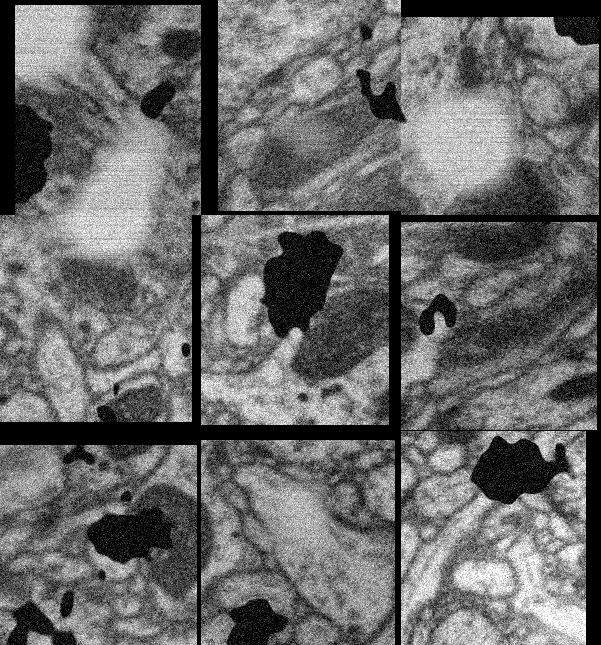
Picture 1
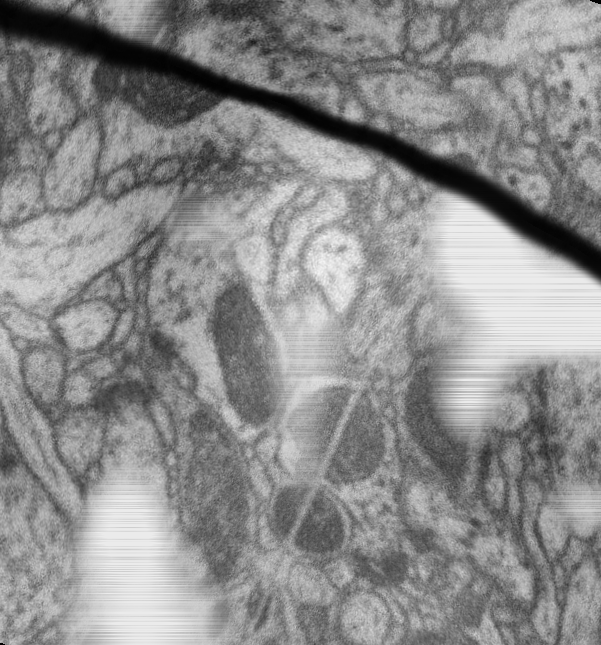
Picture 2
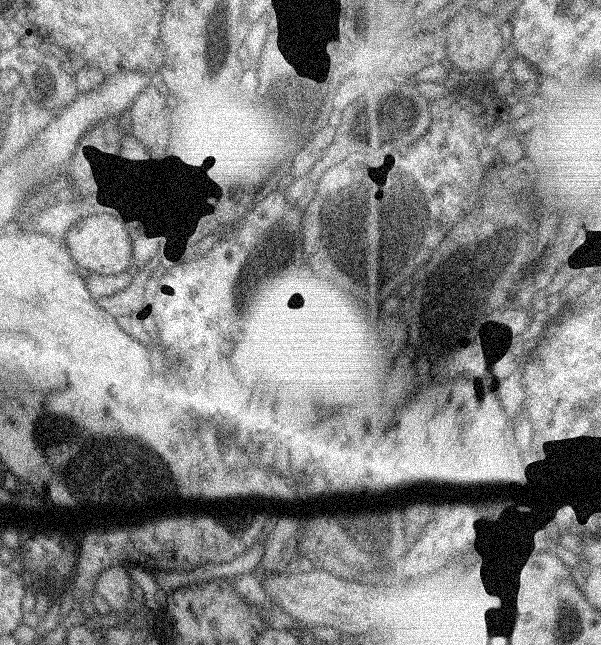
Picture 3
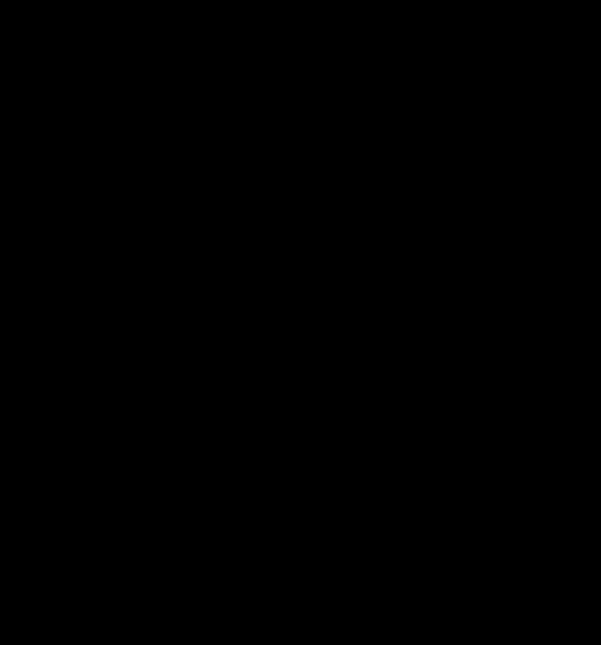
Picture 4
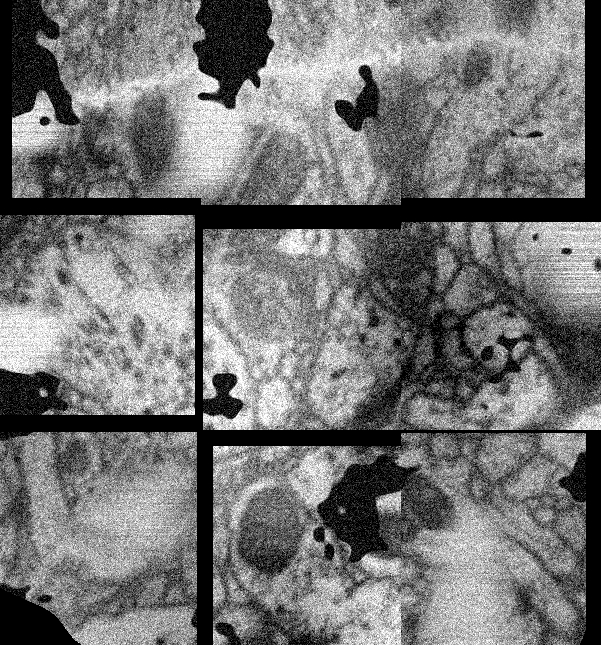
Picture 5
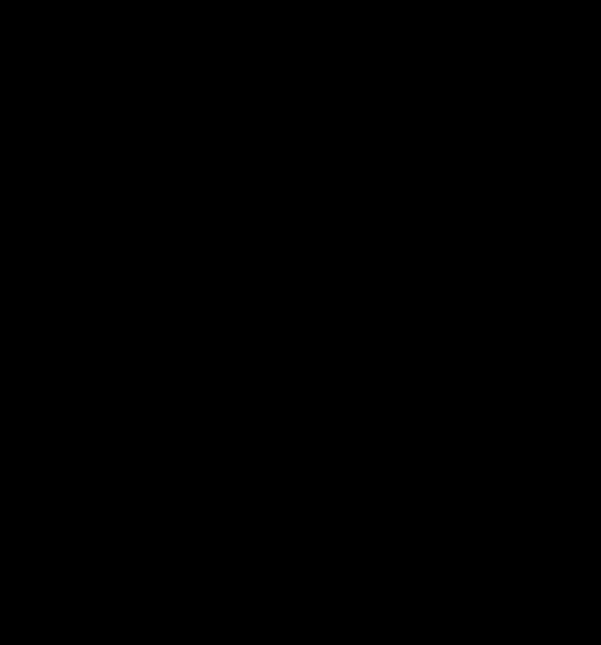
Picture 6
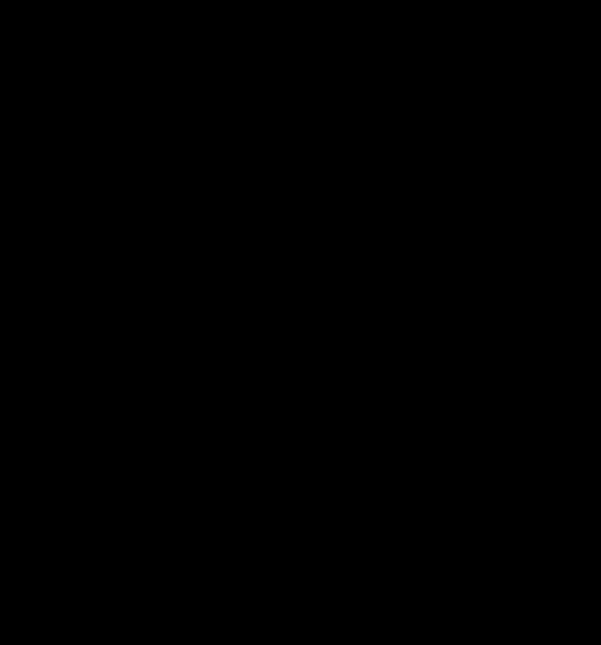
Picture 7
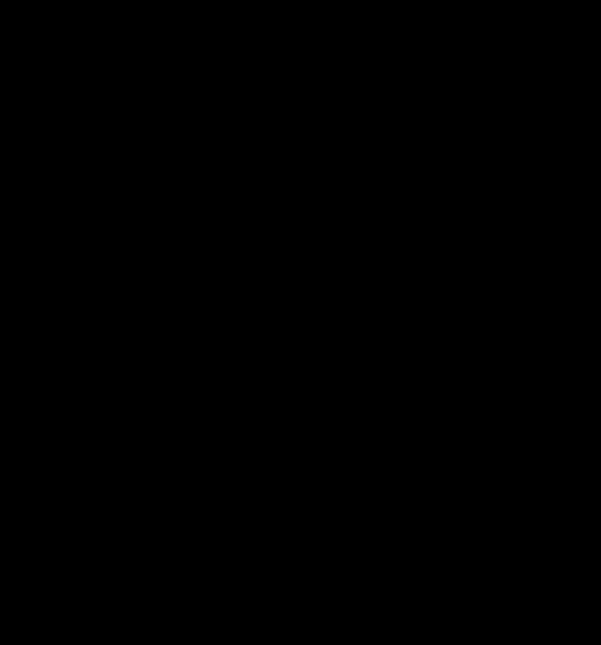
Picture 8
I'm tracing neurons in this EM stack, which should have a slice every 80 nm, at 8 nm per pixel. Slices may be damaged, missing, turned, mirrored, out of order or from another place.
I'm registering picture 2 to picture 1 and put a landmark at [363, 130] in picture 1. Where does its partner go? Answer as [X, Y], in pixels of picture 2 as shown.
[431, 434]

